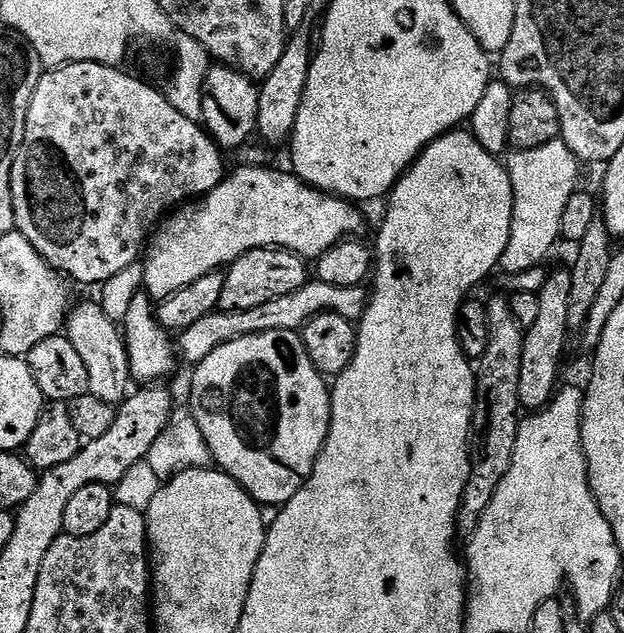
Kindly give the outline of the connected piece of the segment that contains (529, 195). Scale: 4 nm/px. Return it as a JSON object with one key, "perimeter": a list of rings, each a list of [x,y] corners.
{"perimeter":[[[562,139],[547,142],[545,146],[535,146],[535,150],[514,151],[512,155],[507,160],[513,191],[511,238],[500,263],[506,273],[525,272],[528,268],[538,267],[539,262],[545,262],[549,251],[559,244],[563,209],[579,188],[577,155]]]}

